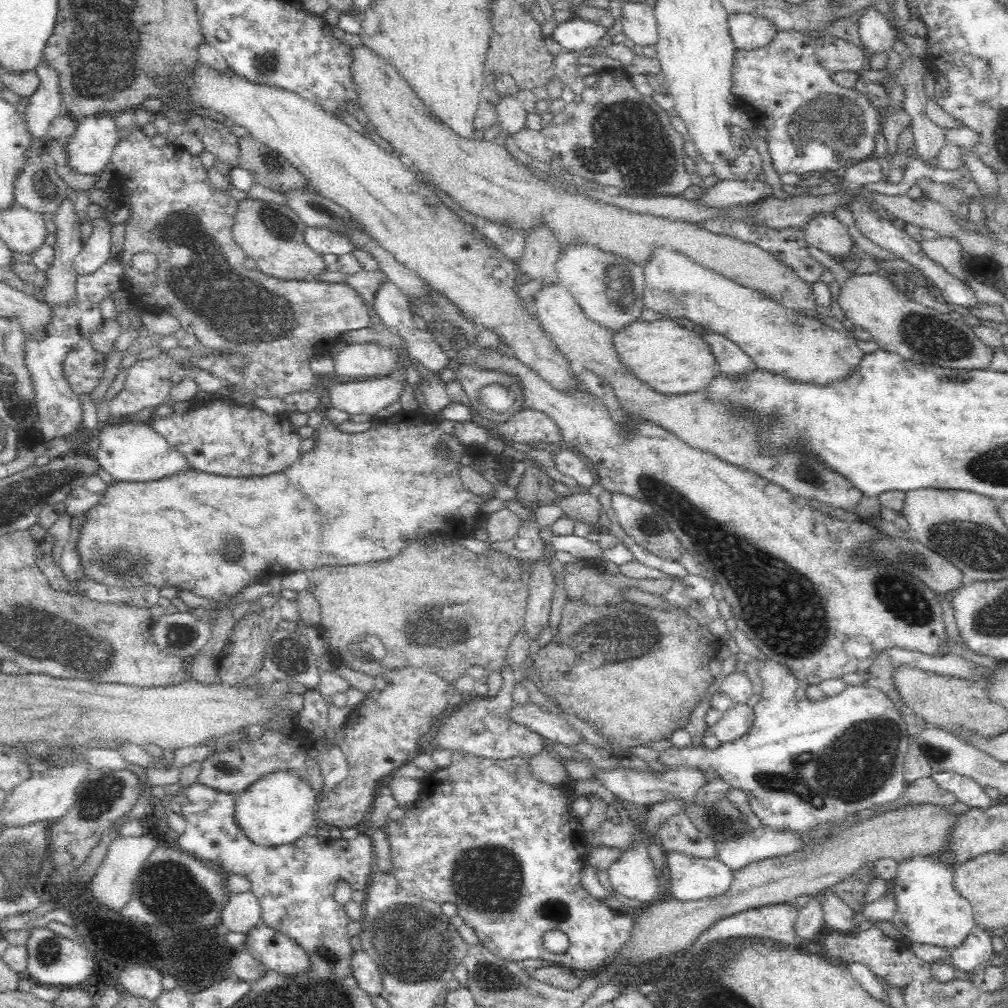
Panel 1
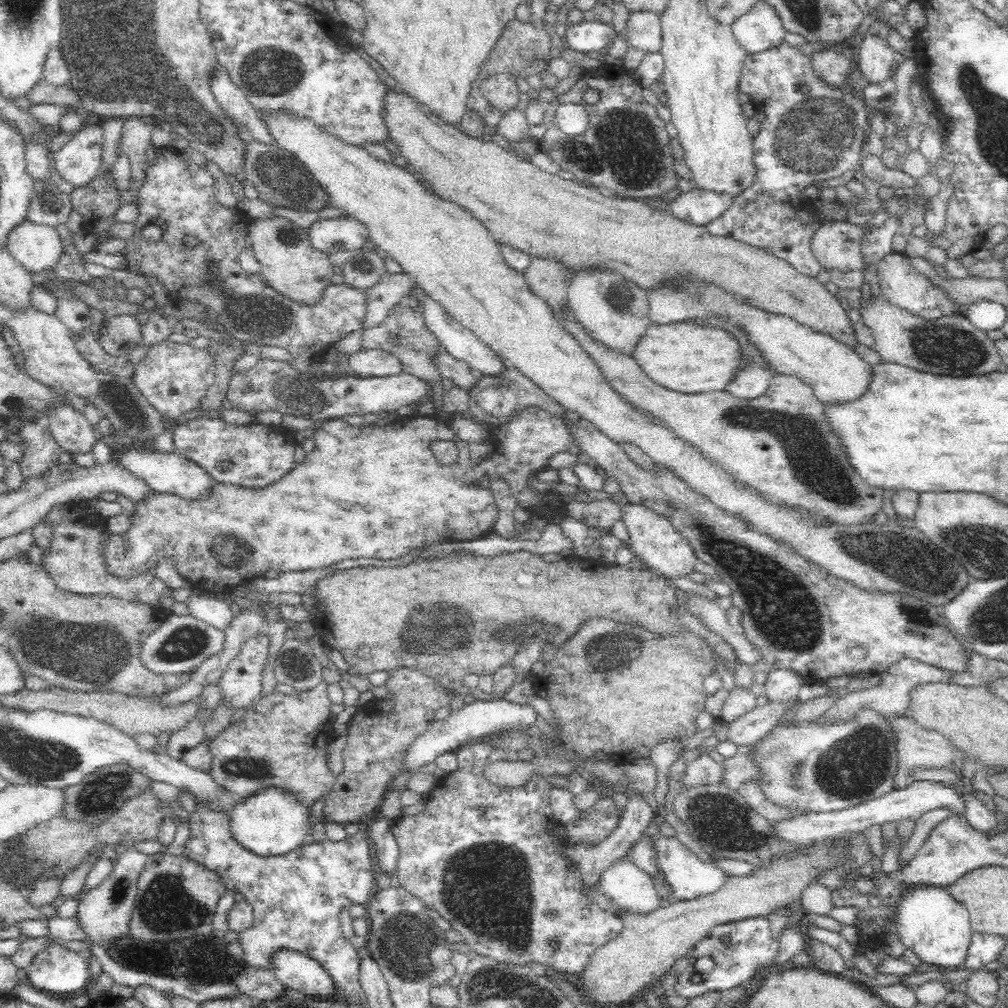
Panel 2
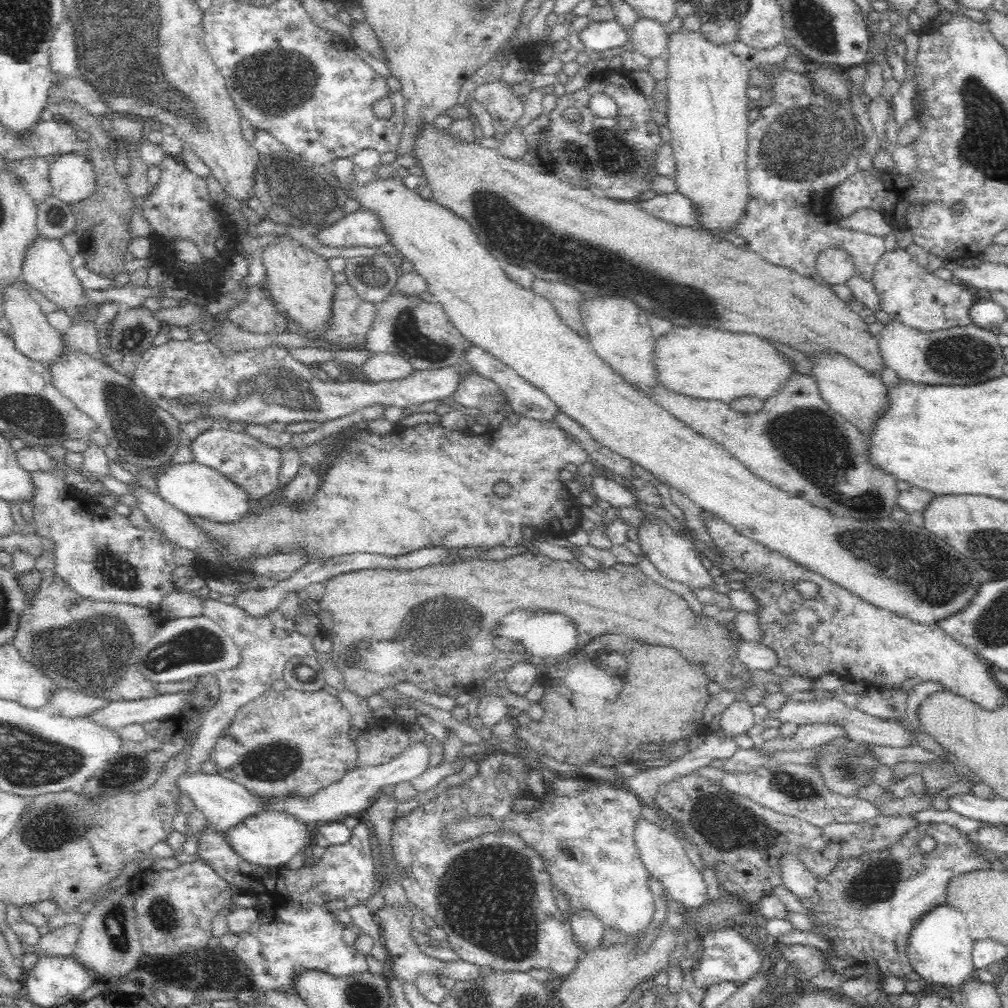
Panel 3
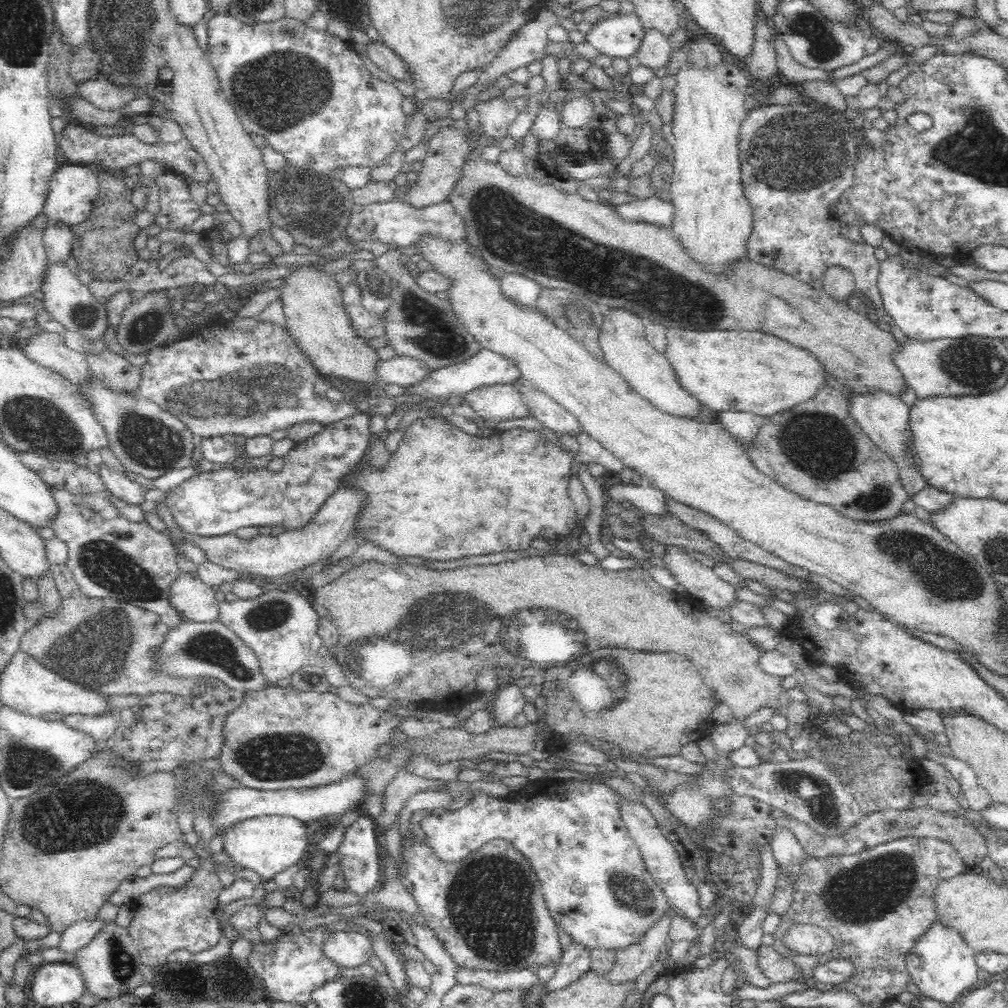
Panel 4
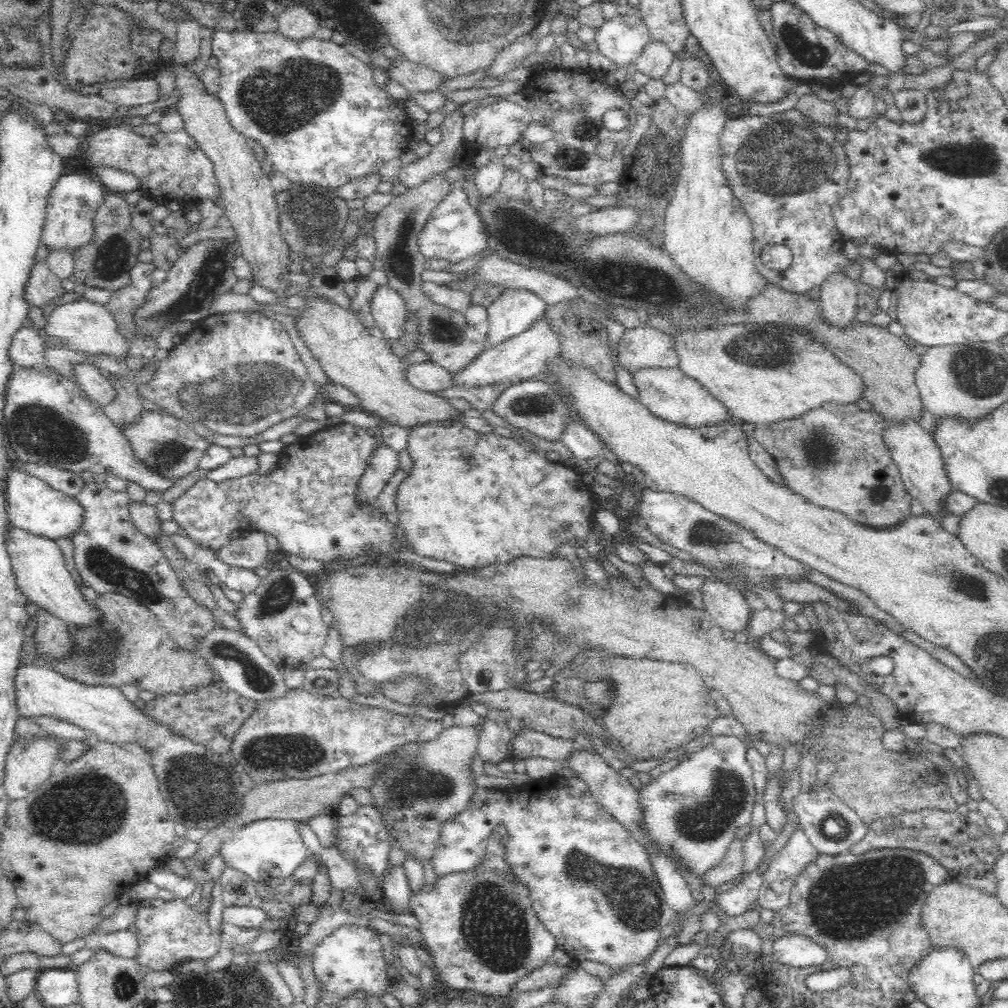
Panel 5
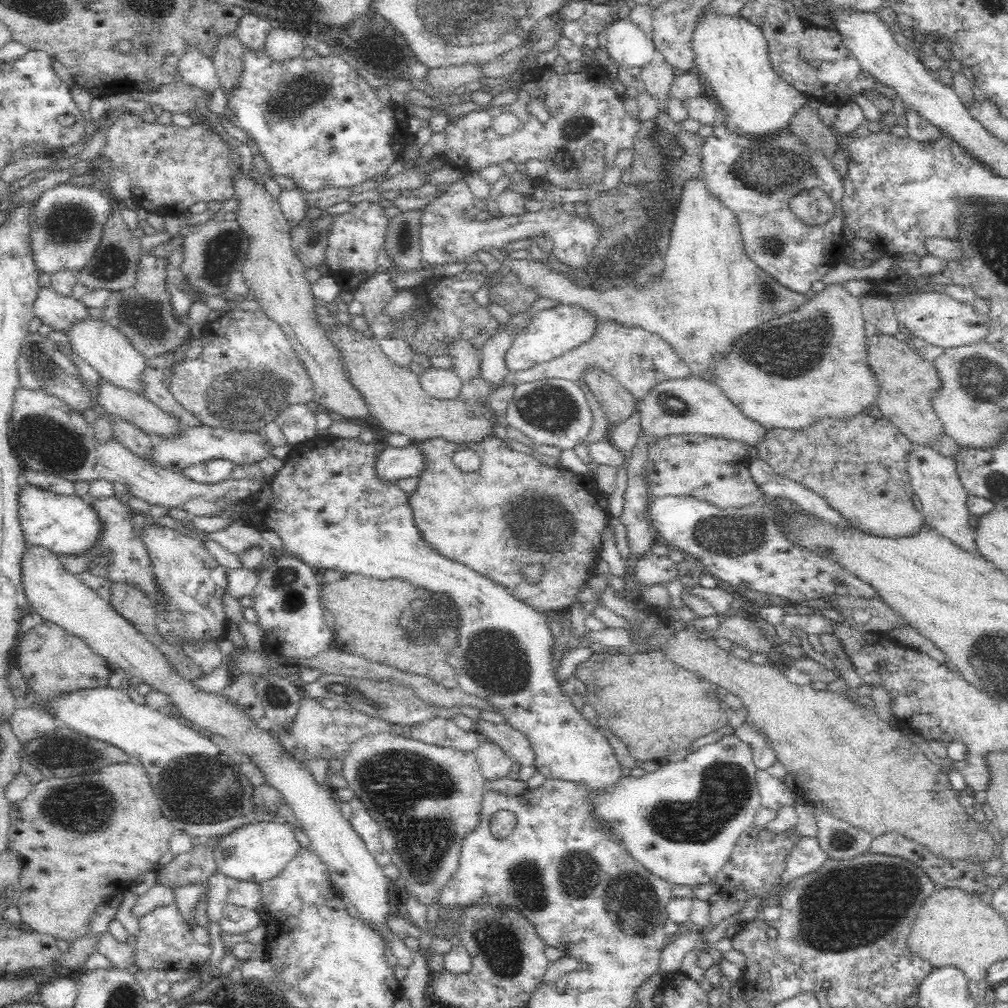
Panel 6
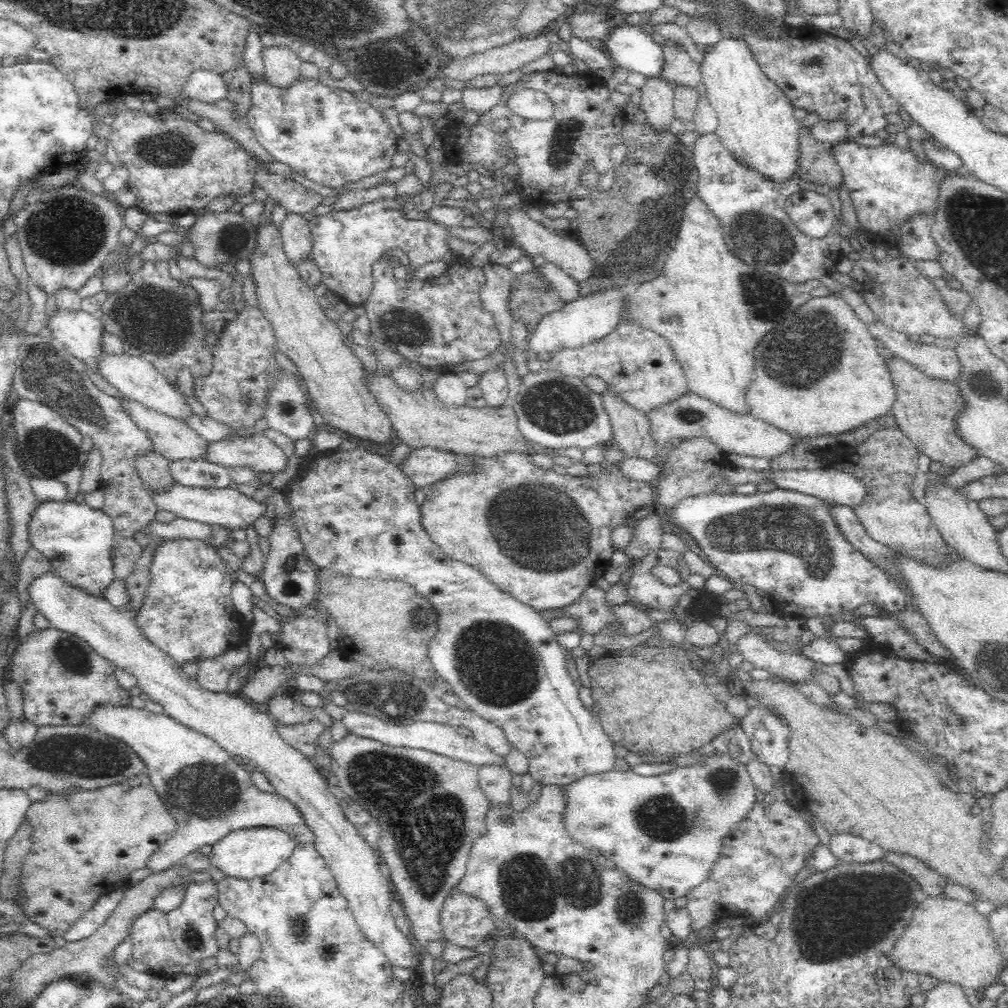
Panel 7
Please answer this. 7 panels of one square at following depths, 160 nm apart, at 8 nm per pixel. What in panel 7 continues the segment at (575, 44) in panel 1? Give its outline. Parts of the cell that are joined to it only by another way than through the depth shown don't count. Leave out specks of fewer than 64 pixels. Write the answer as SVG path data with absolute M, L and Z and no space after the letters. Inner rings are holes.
M630 24L614 26L604 40L603 48L609 53L614 65L626 68L629 72L638 72L646 78L660 77L665 62L662 45L656 43L650 35L645 34L639 26Z

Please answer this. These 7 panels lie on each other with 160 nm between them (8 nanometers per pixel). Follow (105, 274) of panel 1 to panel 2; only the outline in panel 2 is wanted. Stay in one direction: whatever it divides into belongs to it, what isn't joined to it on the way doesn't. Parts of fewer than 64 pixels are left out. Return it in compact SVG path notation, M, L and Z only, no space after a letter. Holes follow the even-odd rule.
M67 404L50 412L49 430L54 440L69 454L92 454L96 446L96 434L86 417Z

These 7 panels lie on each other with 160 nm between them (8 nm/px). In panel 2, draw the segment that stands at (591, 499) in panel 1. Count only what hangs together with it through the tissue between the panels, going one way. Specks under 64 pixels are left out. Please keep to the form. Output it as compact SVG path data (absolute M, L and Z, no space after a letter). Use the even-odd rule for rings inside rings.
M609 499L590 500L588 503L572 500L567 504L567 510L568 516L583 521L588 528L599 533L610 531L612 524L624 516L622 504Z

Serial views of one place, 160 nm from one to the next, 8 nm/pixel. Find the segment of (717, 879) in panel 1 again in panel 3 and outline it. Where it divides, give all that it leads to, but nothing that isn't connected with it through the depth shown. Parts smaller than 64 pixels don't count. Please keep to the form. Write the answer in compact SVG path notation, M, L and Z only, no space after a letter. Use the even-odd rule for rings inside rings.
M640 816L634 823L635 846L642 859L649 876L654 877L663 887L668 898L679 902L686 910L699 910L706 904L707 888L703 875L690 862L684 846L670 830L663 830L660 826Z

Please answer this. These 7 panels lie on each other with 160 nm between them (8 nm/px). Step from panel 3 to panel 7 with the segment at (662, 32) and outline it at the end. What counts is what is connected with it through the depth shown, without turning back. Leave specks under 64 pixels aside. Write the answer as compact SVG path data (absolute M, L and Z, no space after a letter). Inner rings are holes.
M661 77L647 78L641 86L638 107L646 115L646 123L654 132L664 134L670 131L675 117L673 87Z

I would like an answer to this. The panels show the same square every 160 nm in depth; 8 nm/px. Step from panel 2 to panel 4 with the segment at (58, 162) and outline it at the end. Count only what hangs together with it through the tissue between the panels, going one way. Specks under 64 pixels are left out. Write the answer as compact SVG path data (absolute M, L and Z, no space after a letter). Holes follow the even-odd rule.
M69 163L62 165L54 174L49 184L48 198L44 206L44 218L47 224L64 225L72 230L88 221L93 202L98 198L99 180L91 165Z

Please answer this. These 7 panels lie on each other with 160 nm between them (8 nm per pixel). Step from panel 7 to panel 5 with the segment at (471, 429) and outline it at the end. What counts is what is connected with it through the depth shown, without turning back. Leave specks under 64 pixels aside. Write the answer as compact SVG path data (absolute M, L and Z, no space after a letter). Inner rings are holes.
M323 297L308 298L306 304L308 308L304 309L296 319L296 329L302 337L302 341L312 352L313 357L318 359L318 363L320 363L329 382L333 385L342 384L350 392L354 392L360 398L359 405L362 410L365 410L366 413L376 414L385 424L401 426L406 430L415 429L416 426L431 425L432 422L440 426L444 426L448 422L462 423L464 420L463 412L454 408L449 398L421 391L408 382L406 378L407 364L393 354L383 338L372 336L350 309L346 310Z

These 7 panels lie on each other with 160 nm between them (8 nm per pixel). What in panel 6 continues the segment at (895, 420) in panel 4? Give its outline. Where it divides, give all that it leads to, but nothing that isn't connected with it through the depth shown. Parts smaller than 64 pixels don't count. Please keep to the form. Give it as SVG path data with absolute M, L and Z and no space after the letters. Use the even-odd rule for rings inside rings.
M915 445L914 452L908 456L907 465L912 490L922 502L922 513L931 529L962 550L984 559L976 541L976 526L970 524L971 511L967 504L969 494L961 485L955 459L942 458L937 449Z

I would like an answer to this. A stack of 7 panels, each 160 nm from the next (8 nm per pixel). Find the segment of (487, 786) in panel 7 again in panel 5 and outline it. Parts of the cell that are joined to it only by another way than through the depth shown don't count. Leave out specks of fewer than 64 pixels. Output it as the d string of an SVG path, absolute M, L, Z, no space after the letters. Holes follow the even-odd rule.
M490 710L481 720L482 729L479 734L477 753L482 763L498 766L511 759L509 743L513 734L506 726L506 713Z

